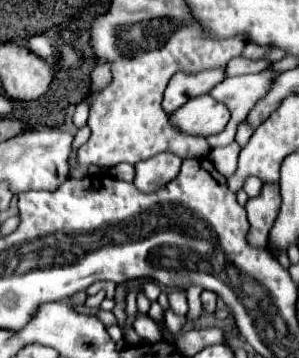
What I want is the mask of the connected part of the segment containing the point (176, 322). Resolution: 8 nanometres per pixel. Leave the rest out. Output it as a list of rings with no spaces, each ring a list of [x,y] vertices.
[[[171,309],[165,311],[165,321],[167,321],[169,331],[175,333],[175,335],[179,335],[181,329],[183,329],[183,325],[185,325],[185,317],[183,315],[175,315]]]

